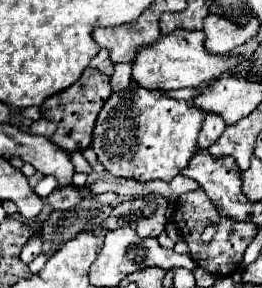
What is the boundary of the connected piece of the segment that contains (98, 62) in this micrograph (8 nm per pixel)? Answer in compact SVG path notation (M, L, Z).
M102 49L102 51L100 51L100 53L98 53L94 59L92 59L90 67L100 69L102 73L110 75L110 73L112 73L112 61L110 61L110 57L108 57L108 51L106 51L106 49Z

